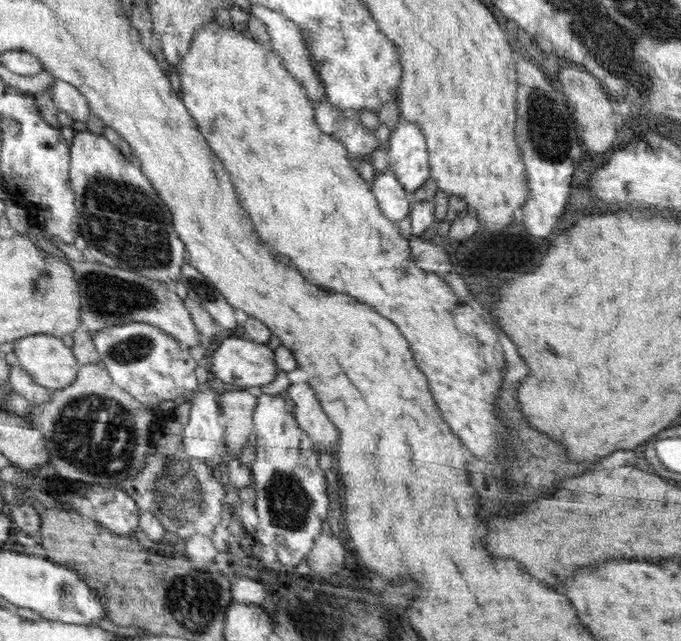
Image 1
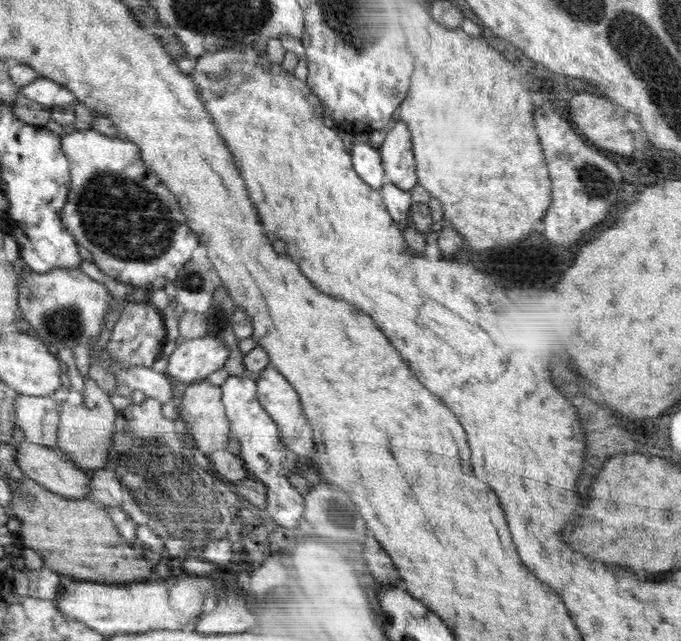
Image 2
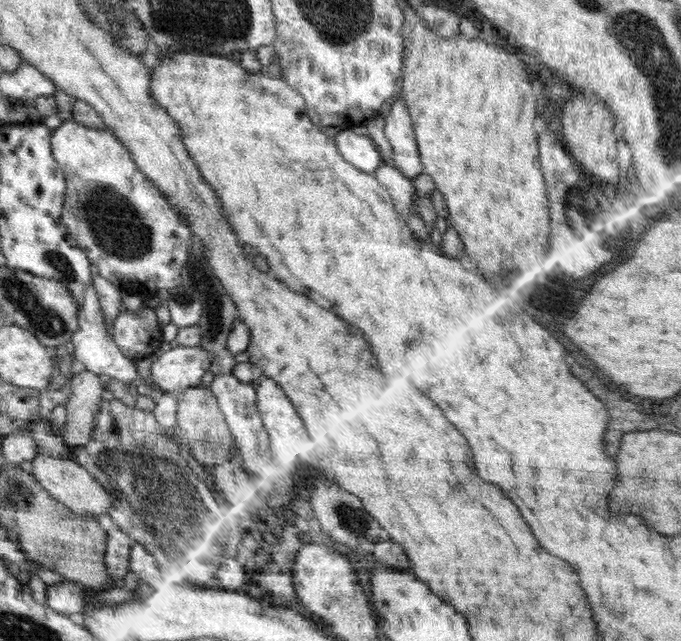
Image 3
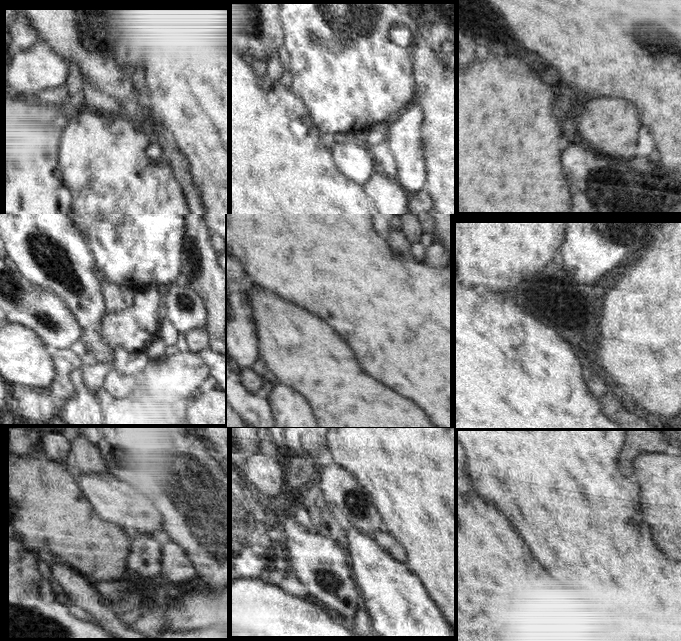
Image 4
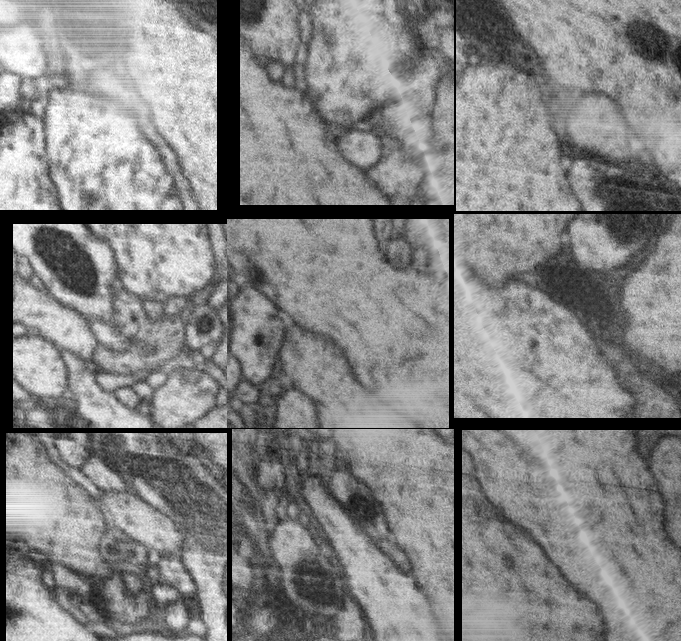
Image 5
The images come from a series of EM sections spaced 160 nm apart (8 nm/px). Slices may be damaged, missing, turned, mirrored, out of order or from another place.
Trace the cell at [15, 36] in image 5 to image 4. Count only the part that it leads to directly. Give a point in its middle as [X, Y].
[41, 69]

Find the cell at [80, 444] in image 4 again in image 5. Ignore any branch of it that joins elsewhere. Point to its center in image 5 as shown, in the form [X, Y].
[107, 479]

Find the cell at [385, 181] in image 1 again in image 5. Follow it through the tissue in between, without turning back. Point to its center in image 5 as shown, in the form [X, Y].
[363, 149]

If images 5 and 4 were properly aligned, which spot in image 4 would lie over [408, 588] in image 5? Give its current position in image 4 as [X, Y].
[405, 574]

